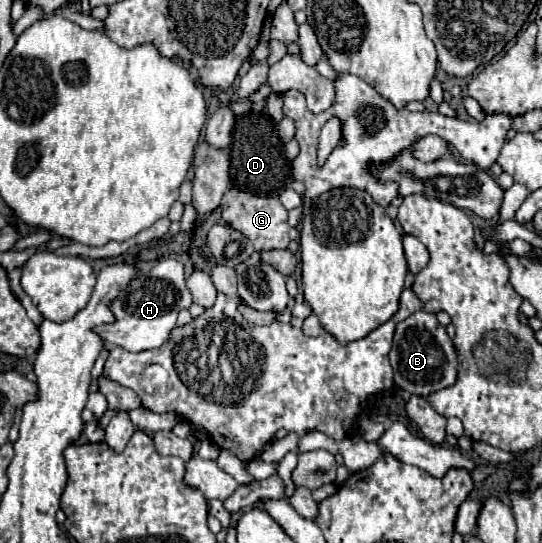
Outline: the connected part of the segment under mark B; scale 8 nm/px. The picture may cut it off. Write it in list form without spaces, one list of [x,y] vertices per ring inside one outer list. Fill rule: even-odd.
[[[417,311],[397,325],[393,347],[389,351],[389,361],[393,367],[393,381],[397,389],[403,389],[411,395],[425,397],[437,389],[453,385],[453,381],[457,379],[457,353],[455,353],[451,339],[449,339],[449,349],[447,345],[441,345],[441,353],[439,353],[437,331],[439,331],[437,315],[427,313],[427,311]]]

